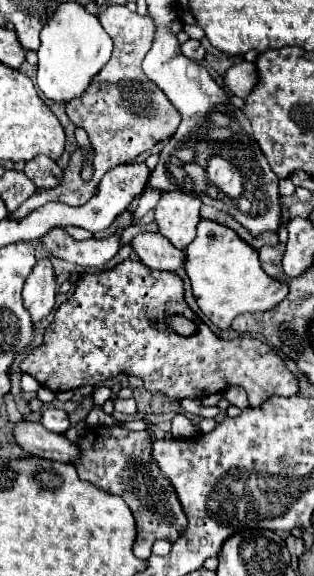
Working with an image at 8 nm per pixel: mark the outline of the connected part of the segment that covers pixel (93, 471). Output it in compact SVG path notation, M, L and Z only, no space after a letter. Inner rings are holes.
M87 426L83 436L75 442L79 448L79 458L73 462L81 480L87 480L109 494L117 494L127 502L137 522L133 552L143 560L151 556L151 546L155 540L165 538L173 544L183 534L183 528L187 528L187 516L179 504L179 498L175 496L175 488L171 488L171 482L162 477L155 460L151 460L151 442L153 440L147 430L133 432L121 426ZM139 474L150 474L156 479L139 480L143 478Z

